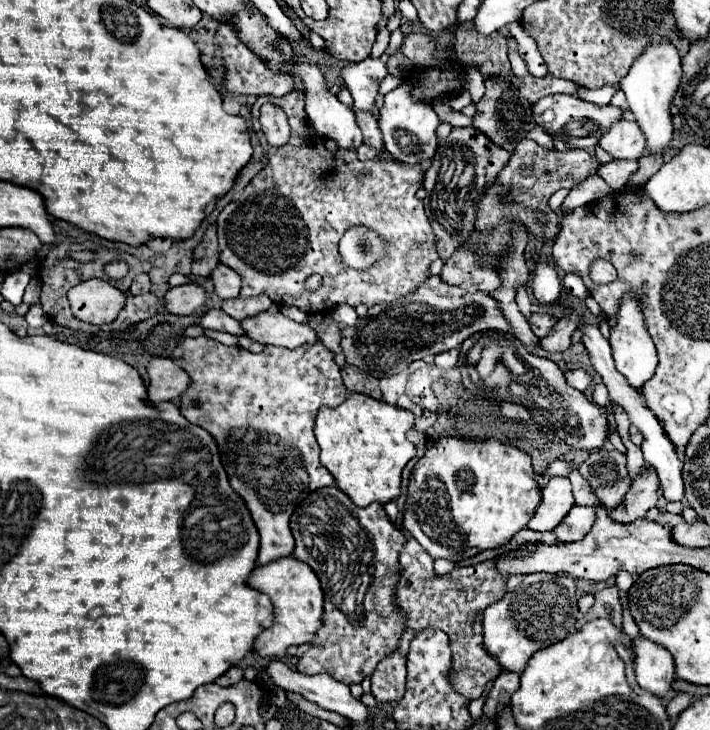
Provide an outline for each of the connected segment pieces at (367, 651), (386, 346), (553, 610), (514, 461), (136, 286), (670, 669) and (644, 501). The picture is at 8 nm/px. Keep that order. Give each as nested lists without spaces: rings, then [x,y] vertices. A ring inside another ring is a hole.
[[[322,487],[322,489],[316,489],[314,493],[310,493],[302,503],[300,507],[292,513],[290,517],[290,529],[292,529],[292,535],[296,539],[296,549],[294,549],[294,557],[298,561],[304,561],[306,565],[310,565],[314,569],[314,573],[318,575],[320,583],[322,583],[322,589],[324,589],[324,627],[318,631],[318,635],[314,637],[312,641],[312,649],[308,653],[304,653],[298,661],[298,671],[304,673],[304,675],[318,675],[318,673],[328,673],[330,677],[334,677],[336,681],[344,683],[344,685],[354,685],[354,683],[362,683],[366,677],[372,675],[372,671],[376,669],[376,665],[390,653],[394,653],[394,649],[398,649],[400,645],[400,637],[402,633],[406,631],[406,621],[408,621],[408,615],[398,607],[398,601],[396,601],[396,589],[398,589],[398,583],[400,583],[400,577],[402,577],[402,571],[400,571],[400,561],[398,561],[398,555],[402,551],[402,545],[406,543],[406,535],[402,529],[398,529],[390,517],[386,515],[384,507],[382,505],[368,505],[368,507],[358,507],[354,505],[354,501],[350,501],[350,497],[346,497],[346,493],[342,493],[338,487]]]
[[[432,275],[414,293],[392,303],[370,307],[364,319],[342,329],[340,335],[346,363],[350,361],[350,365],[380,379],[402,373],[412,361],[460,347],[466,337],[486,329],[510,329],[510,323],[506,323],[506,317],[502,317],[502,311],[498,309],[498,301],[488,293],[468,293],[454,285],[446,285],[442,277]]]
[[[530,573],[524,577],[524,581],[510,589],[504,599],[498,603],[486,607],[484,611],[484,649],[496,657],[496,661],[502,665],[504,671],[512,673],[522,673],[528,659],[534,655],[534,651],[550,647],[558,641],[562,641],[570,633],[570,623],[576,619],[576,583],[568,575],[552,575],[552,573]]]
[[[444,437],[426,449],[426,455],[412,471],[402,527],[432,555],[432,559],[452,559],[460,563],[468,557],[466,551],[474,549],[474,555],[478,555],[484,549],[508,543],[514,533],[528,525],[540,501],[540,485],[534,477],[532,461],[524,451],[496,439],[466,441],[458,437]]]
[[[142,273],[142,275],[134,277],[128,293],[130,295],[142,295],[142,293],[148,293],[150,289],[152,289],[152,281],[150,281],[150,277],[146,273]]]
[[[648,639],[634,641],[636,655],[636,681],[642,689],[664,699],[668,691],[672,691],[674,683],[674,661],[672,655],[662,649],[658,643]]]
[[[648,473],[646,477],[636,477],[632,481],[630,491],[626,493],[622,505],[618,509],[606,509],[608,517],[614,517],[618,523],[632,523],[640,517],[646,517],[648,509],[652,509],[658,501],[658,477]]]

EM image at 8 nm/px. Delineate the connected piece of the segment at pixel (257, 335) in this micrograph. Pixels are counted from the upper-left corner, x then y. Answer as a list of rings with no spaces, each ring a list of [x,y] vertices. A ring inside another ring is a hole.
[[[258,313],[254,317],[246,317],[240,321],[246,335],[264,345],[282,345],[288,349],[296,349],[300,345],[318,343],[318,333],[308,323],[296,323],[282,313]]]

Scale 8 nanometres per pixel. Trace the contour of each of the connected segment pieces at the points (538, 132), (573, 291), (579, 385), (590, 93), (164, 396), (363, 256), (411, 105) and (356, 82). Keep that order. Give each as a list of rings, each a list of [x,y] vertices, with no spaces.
[[[539,126],[534,127],[528,133],[526,133],[526,137],[528,139],[536,141],[543,147],[546,147],[546,149],[555,149],[552,138],[546,132],[544,132]]]
[[[566,273],[562,285],[570,295],[574,295],[578,299],[586,299],[588,297],[588,289],[586,289],[586,285],[584,285],[584,281],[582,281],[582,277],[578,273]]]
[[[584,369],[566,371],[566,373],[564,373],[564,377],[566,377],[566,383],[568,383],[570,387],[578,389],[578,391],[586,391],[586,389],[588,389],[588,385],[590,385],[590,381],[592,381],[592,377],[590,377]]]
[[[605,85],[598,90],[580,87],[573,95],[576,95],[576,97],[580,97],[581,99],[586,99],[586,101],[596,103],[597,105],[606,105],[610,103],[614,92],[615,89],[612,85]]]
[[[154,357],[148,363],[148,375],[148,401],[152,405],[160,401],[176,401],[190,385],[190,375],[170,361],[170,357]]]
[[[366,225],[350,227],[340,239],[340,255],[344,263],[358,271],[366,271],[370,265],[378,263],[386,255],[386,249],[386,241],[372,229],[366,229]]]
[[[402,79],[402,83],[386,93],[384,97],[384,105],[380,109],[380,129],[384,135],[384,149],[388,153],[392,153],[398,161],[402,163],[410,163],[410,165],[422,165],[426,161],[430,161],[436,153],[438,147],[438,137],[436,137],[436,127],[440,123],[438,115],[434,113],[430,103],[422,103],[422,101],[414,101],[410,97],[410,87],[412,83],[408,79]]]
[[[366,57],[360,63],[352,63],[342,69],[342,79],[354,99],[354,111],[368,111],[372,115],[378,113],[376,109],[376,95],[382,79],[388,75],[386,65],[380,59]]]

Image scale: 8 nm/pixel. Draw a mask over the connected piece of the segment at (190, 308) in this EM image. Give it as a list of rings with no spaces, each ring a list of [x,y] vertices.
[[[196,281],[172,287],[166,293],[166,311],[176,315],[192,315],[206,305],[206,289]]]

